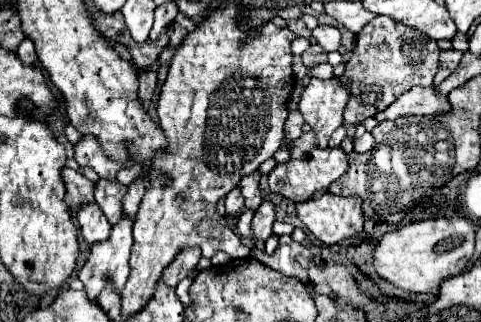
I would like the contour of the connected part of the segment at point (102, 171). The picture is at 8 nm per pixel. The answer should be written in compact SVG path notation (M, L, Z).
M84 135L76 145L74 145L74 159L78 161L80 167L90 167L94 169L102 179L114 179L116 173L122 169L120 163L110 161L104 151L100 151L100 145L96 145L96 137Z

